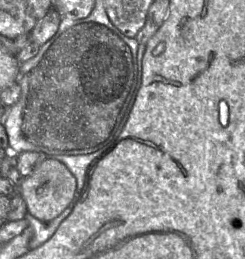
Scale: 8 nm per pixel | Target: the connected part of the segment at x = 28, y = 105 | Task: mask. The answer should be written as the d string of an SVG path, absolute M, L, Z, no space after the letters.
M62 17L50 47L27 74L28 95L22 114L24 138L49 149L47 155L82 155L105 150L122 131L139 91L137 78L138 45L133 49L112 29L85 19Z

